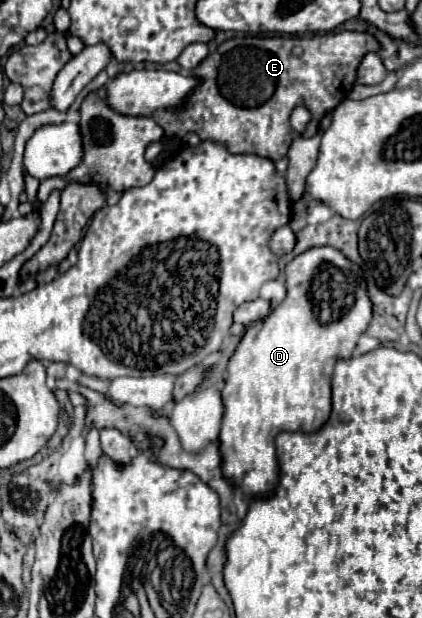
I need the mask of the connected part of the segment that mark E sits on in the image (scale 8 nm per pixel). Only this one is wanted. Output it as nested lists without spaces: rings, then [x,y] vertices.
[[[330,32],[322,36],[306,38],[232,38],[222,42],[216,52],[206,56],[202,64],[194,70],[194,76],[202,78],[186,106],[178,112],[158,110],[154,114],[156,122],[164,128],[166,136],[182,138],[186,132],[196,132],[200,140],[224,142],[234,154],[258,154],[270,160],[280,160],[286,156],[294,132],[290,126],[290,114],[296,106],[306,106],[312,114],[310,118],[310,138],[318,132],[318,122],[324,114],[332,112],[348,94],[356,80],[356,68],[364,54],[378,52],[380,44],[376,38],[364,32]]]

